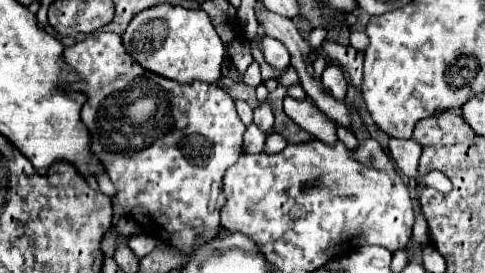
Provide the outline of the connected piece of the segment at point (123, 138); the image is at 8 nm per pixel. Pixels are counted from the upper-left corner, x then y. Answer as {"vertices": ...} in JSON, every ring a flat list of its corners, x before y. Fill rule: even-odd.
{"vertices":[[100,32,76,42,64,50,64,60,78,74,78,80,66,84,66,88,84,92,86,96,82,122,90,132,90,150,100,158,112,184,116,186,116,194,112,198,114,224,120,218,130,218,144,232,150,228,160,228,160,236,156,238,162,238,166,244,180,246,180,250,188,250,196,234,202,234,204,238,218,234,220,208,226,200,222,190,222,176,242,152,242,134,246,130,236,114,236,104,226,94,226,90,216,84,204,84,198,80,192,84,178,84,142,68,126,52,122,36,112,32],[190,134,206,138,210,146,206,160,194,158,200,156,200,140,192,142,192,146,184,146,184,138]]}

